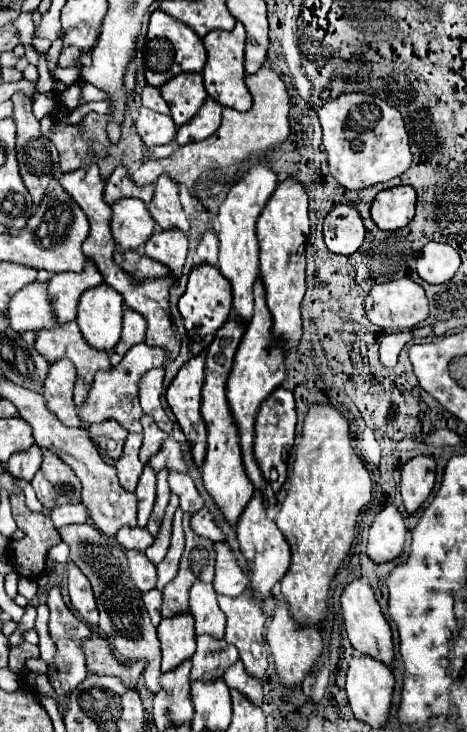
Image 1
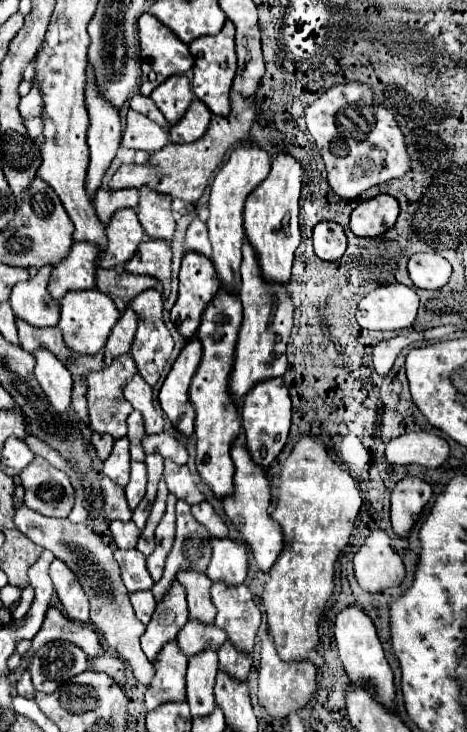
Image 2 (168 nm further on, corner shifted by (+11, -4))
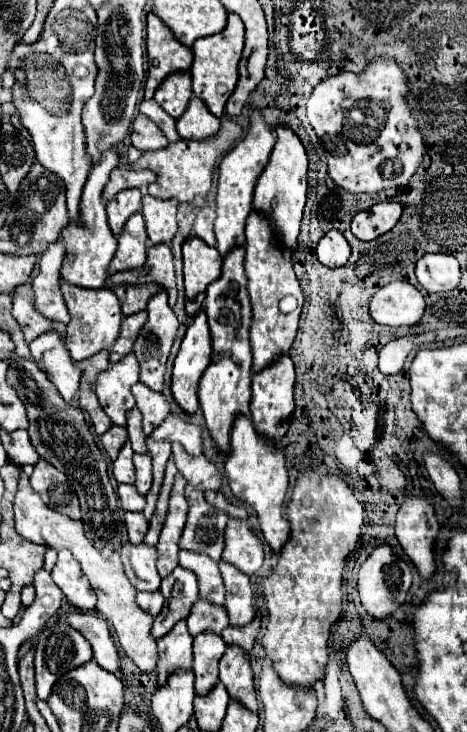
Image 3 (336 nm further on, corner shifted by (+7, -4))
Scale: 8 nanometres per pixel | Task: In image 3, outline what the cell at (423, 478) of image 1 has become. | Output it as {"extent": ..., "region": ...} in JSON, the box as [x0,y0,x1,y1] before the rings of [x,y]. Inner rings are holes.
{"extent":[395,498,439,580],"region":[[[405,498],[397,512],[395,534],[403,552],[409,556],[409,560],[425,580],[429,580],[437,570],[433,554],[437,532],[439,524],[433,506],[425,498]]]}

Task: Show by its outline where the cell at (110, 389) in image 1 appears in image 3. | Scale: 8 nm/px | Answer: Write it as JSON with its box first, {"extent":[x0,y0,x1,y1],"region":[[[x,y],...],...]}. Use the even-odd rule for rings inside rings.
{"extent":[97,352,139,426],"region":[[[133,352],[111,364],[97,378],[99,404],[117,426],[125,426],[125,414],[135,406],[131,386],[139,382],[139,364]]]}

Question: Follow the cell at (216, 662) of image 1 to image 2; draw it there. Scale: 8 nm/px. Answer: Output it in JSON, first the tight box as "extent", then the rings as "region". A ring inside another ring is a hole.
{"extent":[177,620,227,658],"region":[[[189,620],[177,636],[177,644],[187,658],[197,656],[201,650],[219,650],[227,642],[225,630],[217,626],[205,626],[201,622]]]}

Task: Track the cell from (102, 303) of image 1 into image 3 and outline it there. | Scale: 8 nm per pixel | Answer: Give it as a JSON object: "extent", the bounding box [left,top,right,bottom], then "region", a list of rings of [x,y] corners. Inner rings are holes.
{"extent":[61,282,123,360],"region":[[[61,282],[61,292],[63,292],[63,298],[65,298],[69,314],[71,314],[71,322],[67,324],[67,336],[65,336],[71,358],[85,360],[85,358],[97,354],[99,350],[109,350],[119,336],[119,328],[121,328],[121,320],[123,320],[121,304],[117,302],[117,296],[109,288],[85,290],[85,288],[73,286],[69,282]]]}

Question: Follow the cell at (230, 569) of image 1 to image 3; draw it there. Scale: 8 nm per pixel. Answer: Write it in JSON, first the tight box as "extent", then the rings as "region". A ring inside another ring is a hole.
{"extent":[223,520,263,576],"region":[[[229,520],[225,530],[223,560],[251,576],[261,568],[263,556],[263,542],[255,536],[251,526],[245,520]]]}

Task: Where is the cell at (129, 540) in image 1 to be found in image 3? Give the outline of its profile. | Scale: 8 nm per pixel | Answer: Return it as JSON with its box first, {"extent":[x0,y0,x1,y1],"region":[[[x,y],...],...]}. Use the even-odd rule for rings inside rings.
{"extent":[125,512,149,544],"region":[[[127,512],[125,514],[125,526],[127,526],[129,542],[131,544],[141,544],[145,534],[147,534],[149,522],[147,522],[147,518],[141,512]]]}

